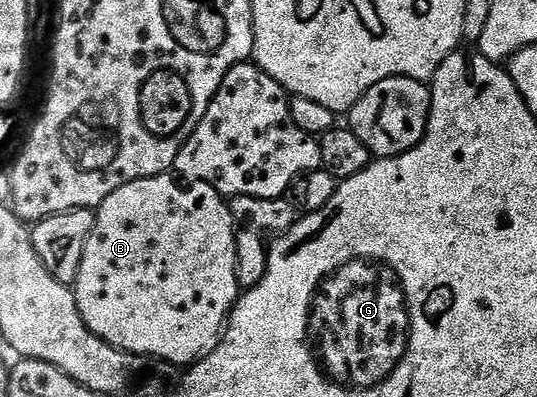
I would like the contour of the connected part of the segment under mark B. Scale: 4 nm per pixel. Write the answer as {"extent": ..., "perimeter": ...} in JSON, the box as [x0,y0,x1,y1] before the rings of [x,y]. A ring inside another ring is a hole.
{"extent":[72,175,242,367],"perimeter":[[[169,175],[139,179],[135,183],[119,187],[119,191],[107,195],[104,203],[98,205],[95,210],[93,230],[85,244],[83,259],[79,263],[79,275],[72,291],[77,300],[79,315],[83,315],[83,323],[87,323],[89,330],[99,335],[99,339],[111,343],[116,349],[121,349],[124,353],[135,353],[146,359],[156,359],[161,363],[170,361],[173,365],[181,365],[180,367],[188,367],[202,361],[207,355],[211,355],[221,342],[229,315],[242,292],[242,287],[237,282],[237,229],[233,226],[229,201],[217,193],[215,187],[200,183],[186,187],[180,180]]]}

